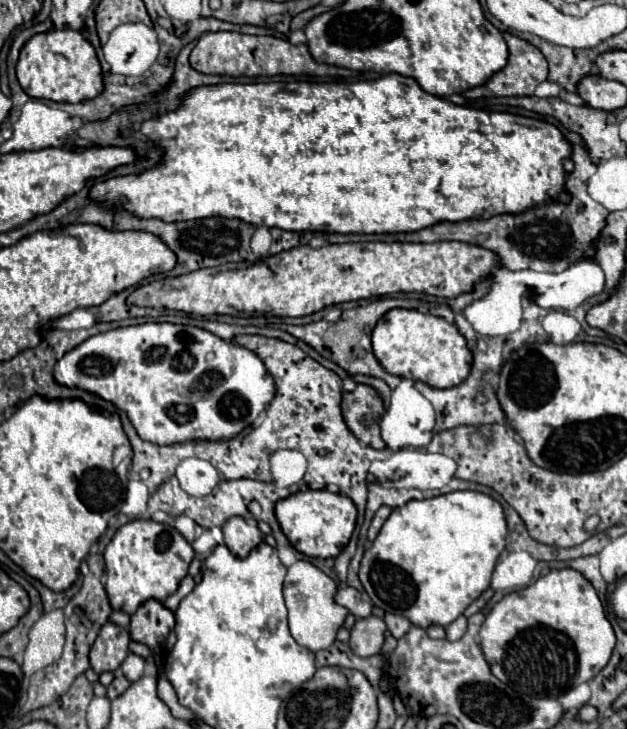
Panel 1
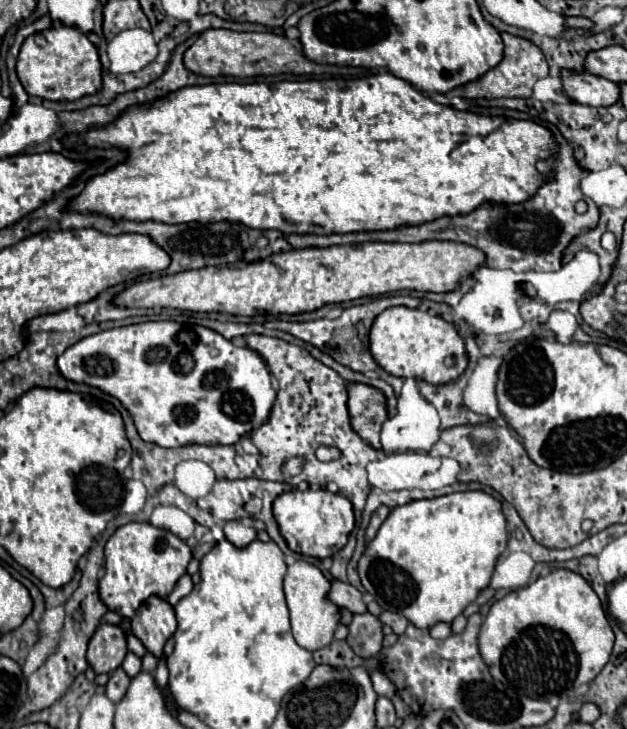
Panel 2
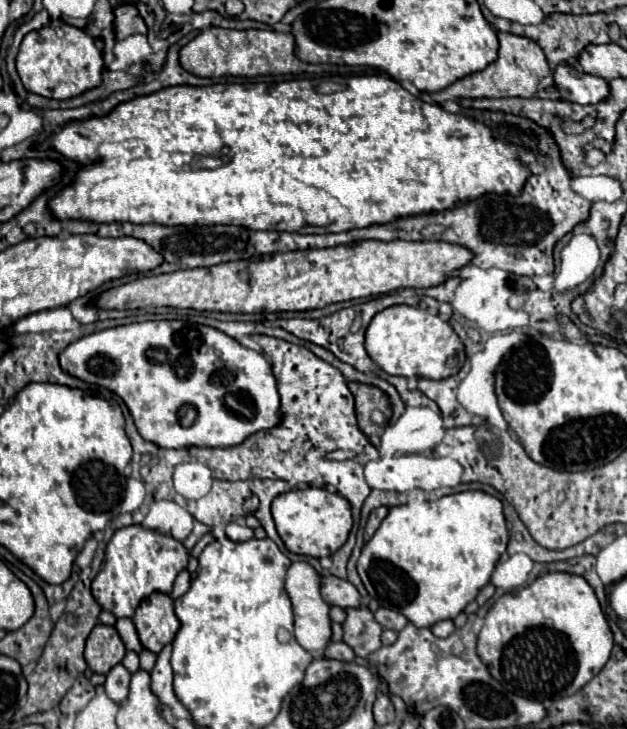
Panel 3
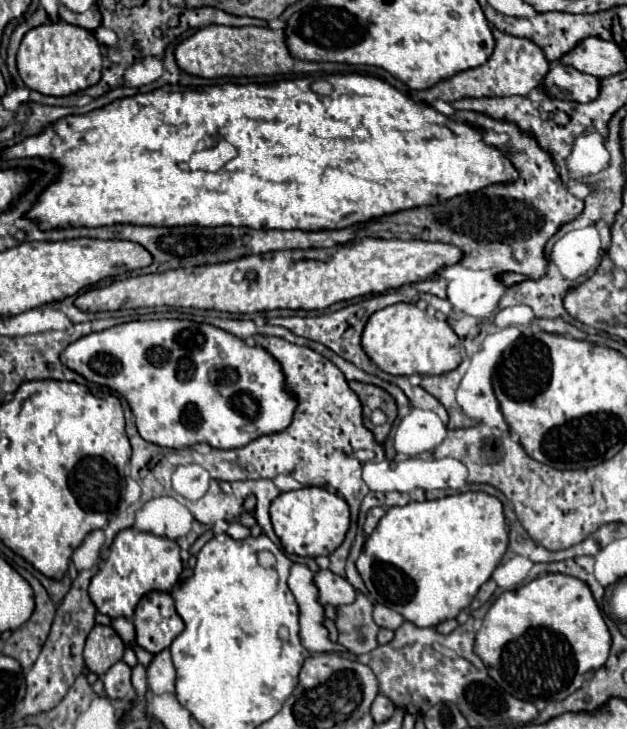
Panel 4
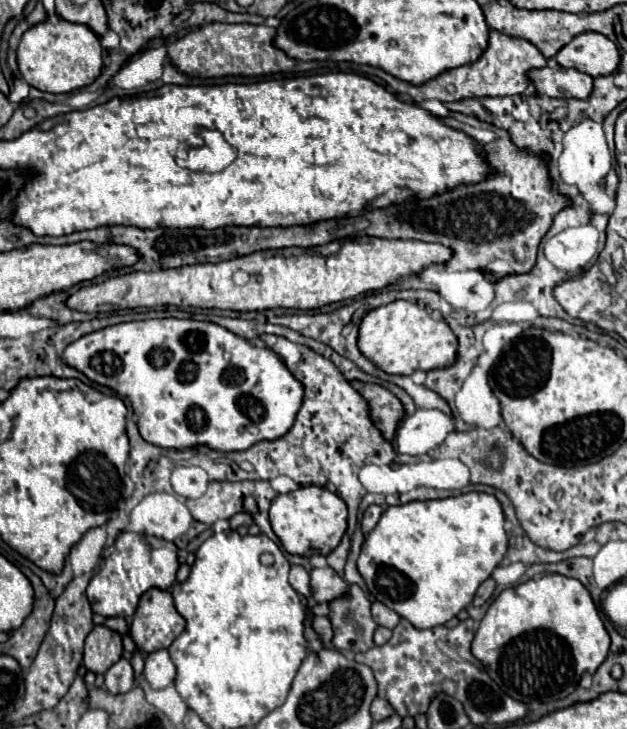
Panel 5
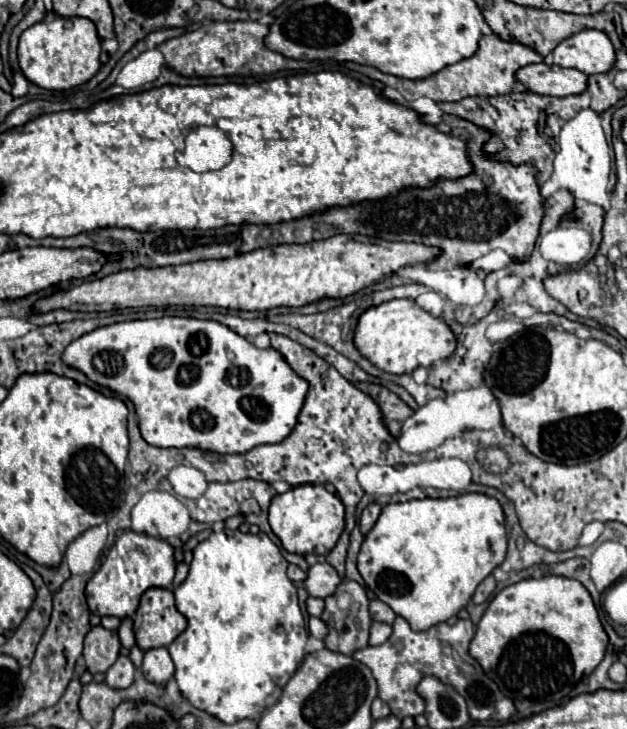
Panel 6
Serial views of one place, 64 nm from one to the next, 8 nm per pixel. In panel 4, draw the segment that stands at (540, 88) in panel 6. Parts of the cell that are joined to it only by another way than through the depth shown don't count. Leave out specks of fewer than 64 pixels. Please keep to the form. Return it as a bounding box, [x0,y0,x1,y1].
[544,64,600,102]

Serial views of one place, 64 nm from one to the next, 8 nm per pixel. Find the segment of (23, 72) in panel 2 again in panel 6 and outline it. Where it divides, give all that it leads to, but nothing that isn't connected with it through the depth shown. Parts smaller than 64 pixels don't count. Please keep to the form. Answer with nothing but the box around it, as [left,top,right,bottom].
[18,18,100,90]

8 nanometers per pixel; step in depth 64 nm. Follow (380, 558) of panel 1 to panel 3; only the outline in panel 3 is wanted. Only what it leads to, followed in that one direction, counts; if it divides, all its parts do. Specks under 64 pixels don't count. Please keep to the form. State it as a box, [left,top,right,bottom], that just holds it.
[358,490,508,628]

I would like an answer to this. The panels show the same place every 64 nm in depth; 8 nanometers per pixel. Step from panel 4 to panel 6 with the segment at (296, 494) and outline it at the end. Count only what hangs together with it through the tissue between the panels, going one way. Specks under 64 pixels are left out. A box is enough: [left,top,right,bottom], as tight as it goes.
[270,484,344,556]

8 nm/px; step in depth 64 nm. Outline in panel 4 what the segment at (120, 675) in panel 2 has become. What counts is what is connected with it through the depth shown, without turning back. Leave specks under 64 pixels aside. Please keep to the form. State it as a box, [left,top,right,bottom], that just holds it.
[104,660,134,700]

